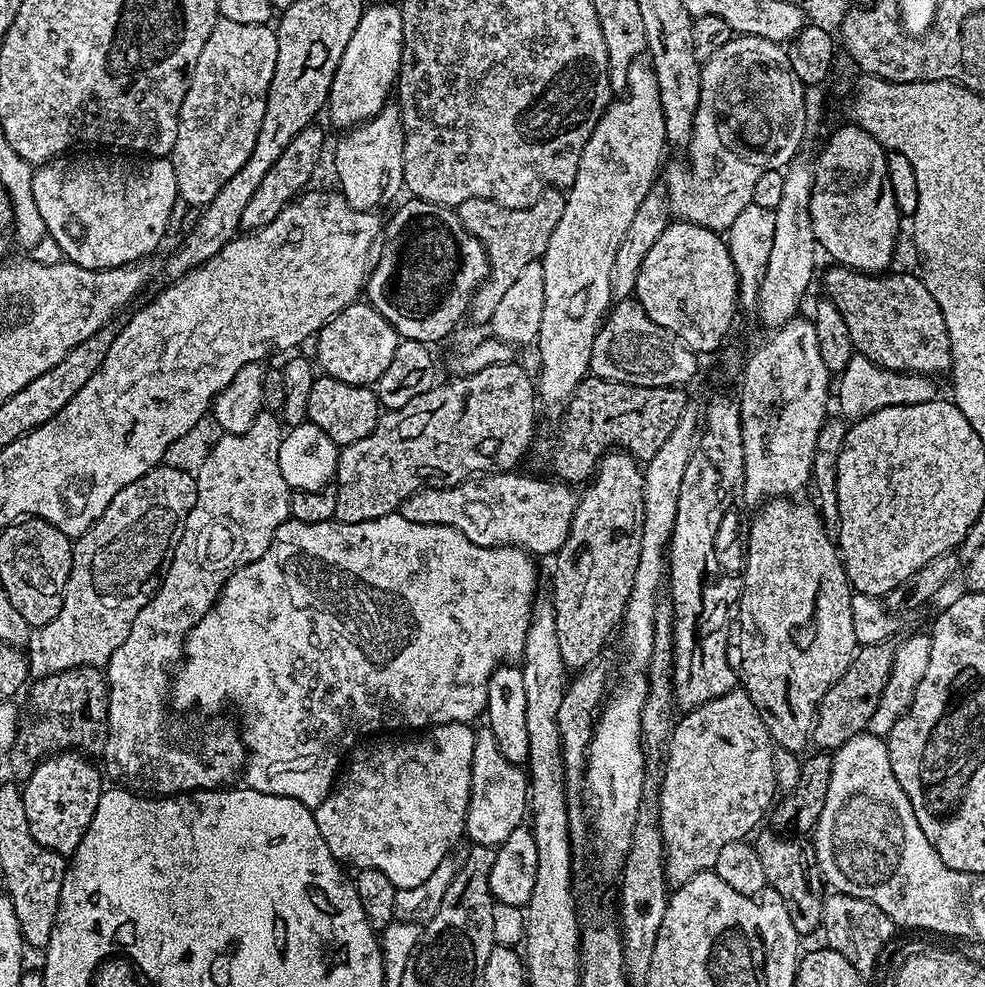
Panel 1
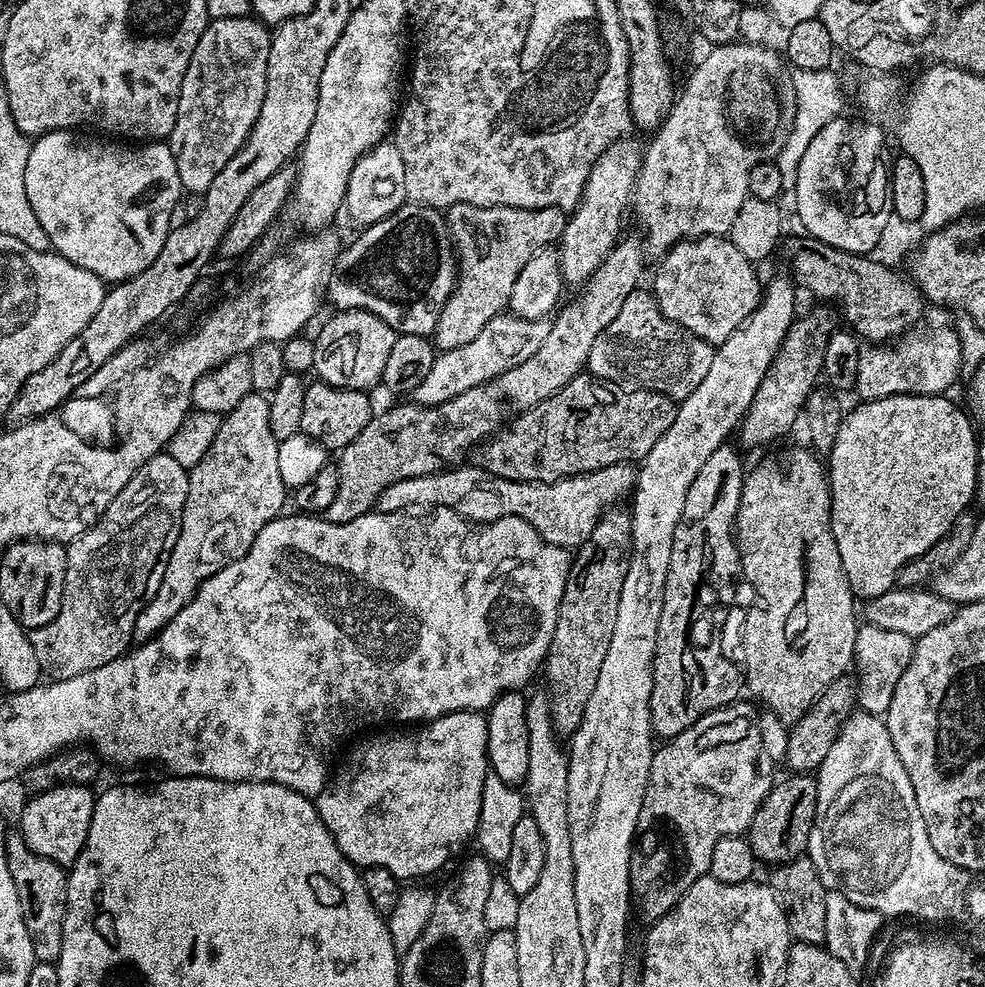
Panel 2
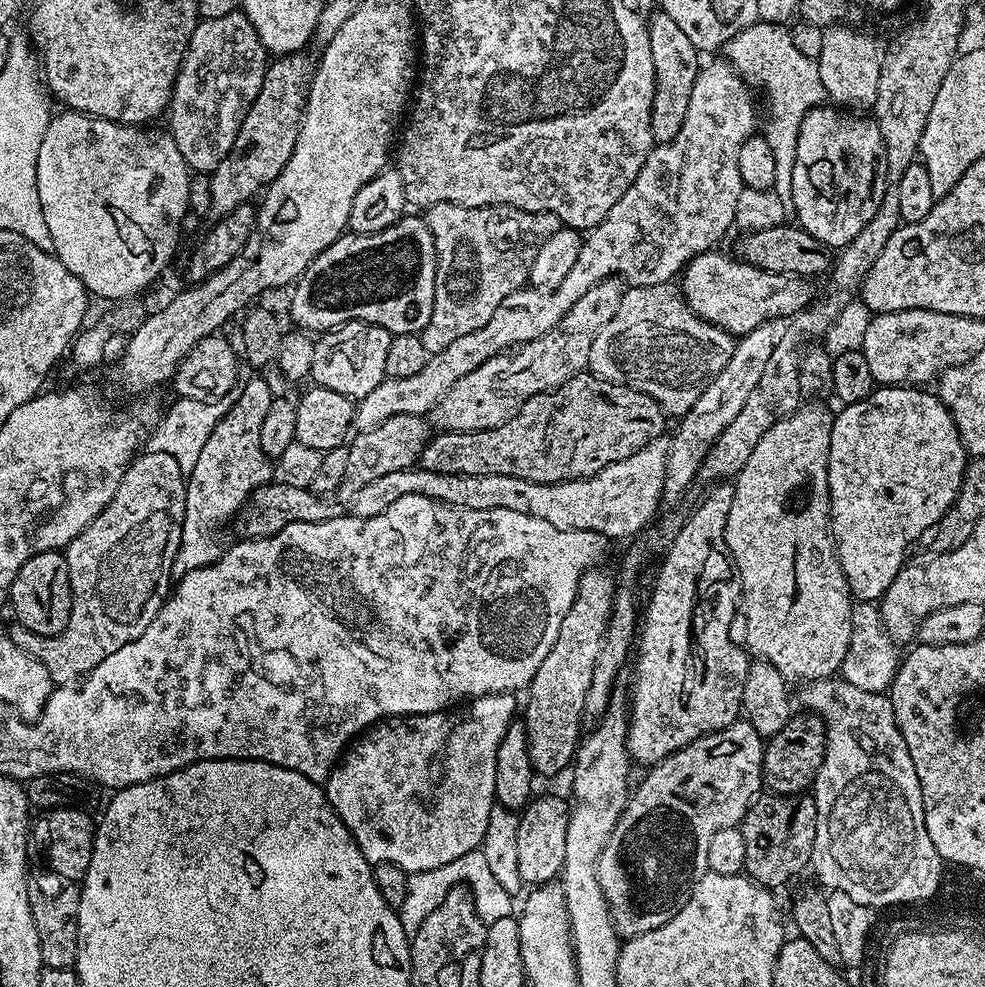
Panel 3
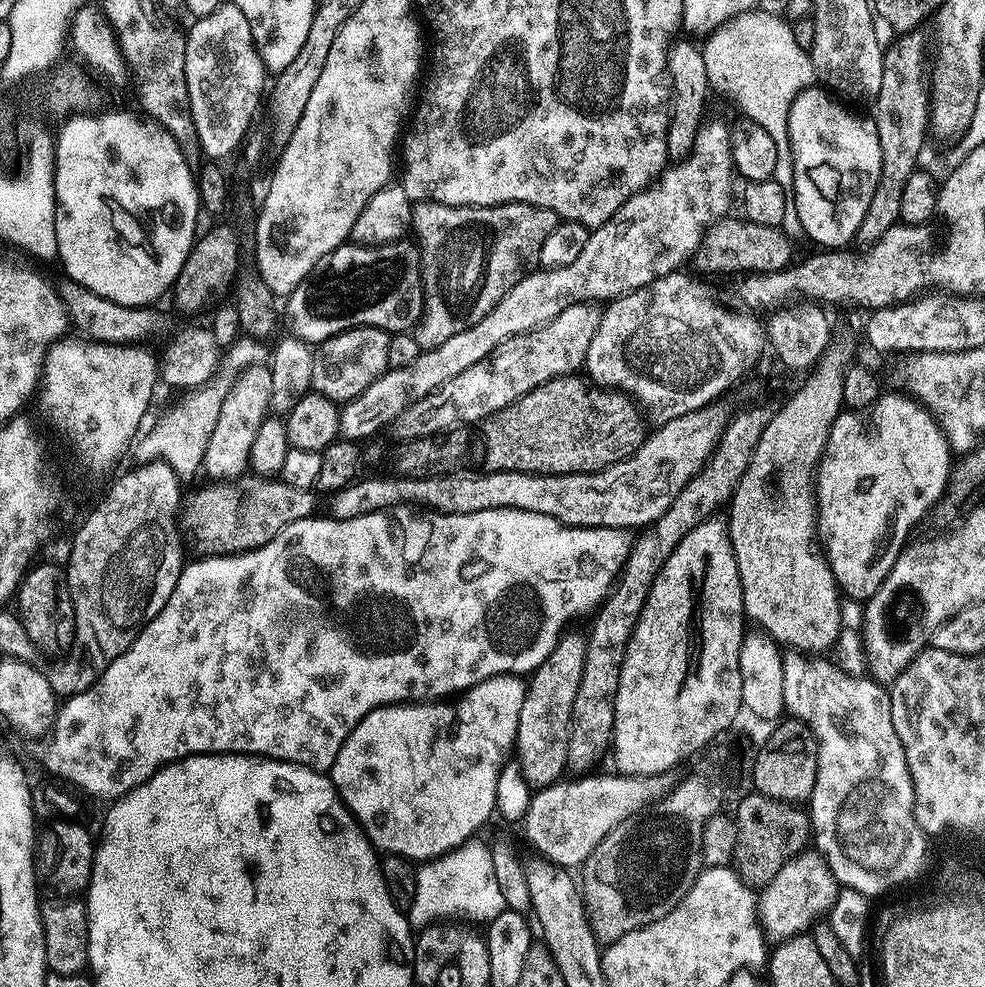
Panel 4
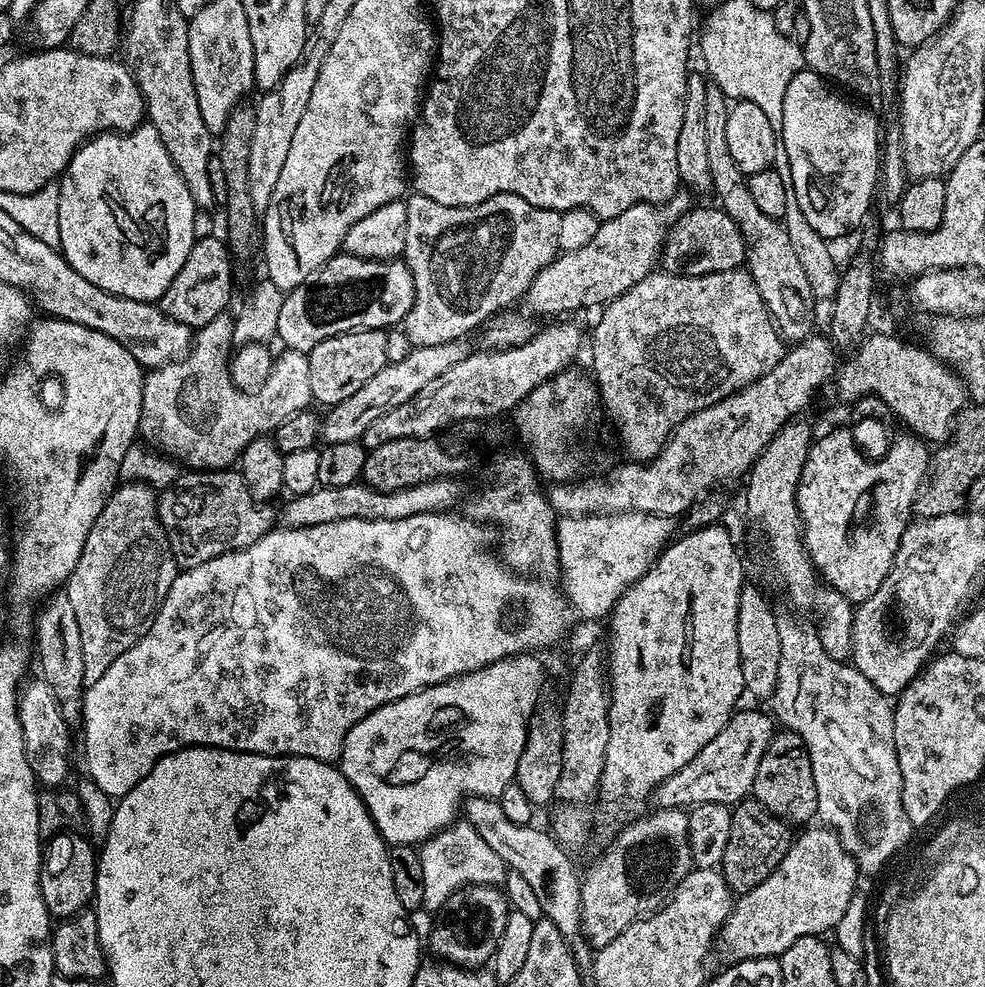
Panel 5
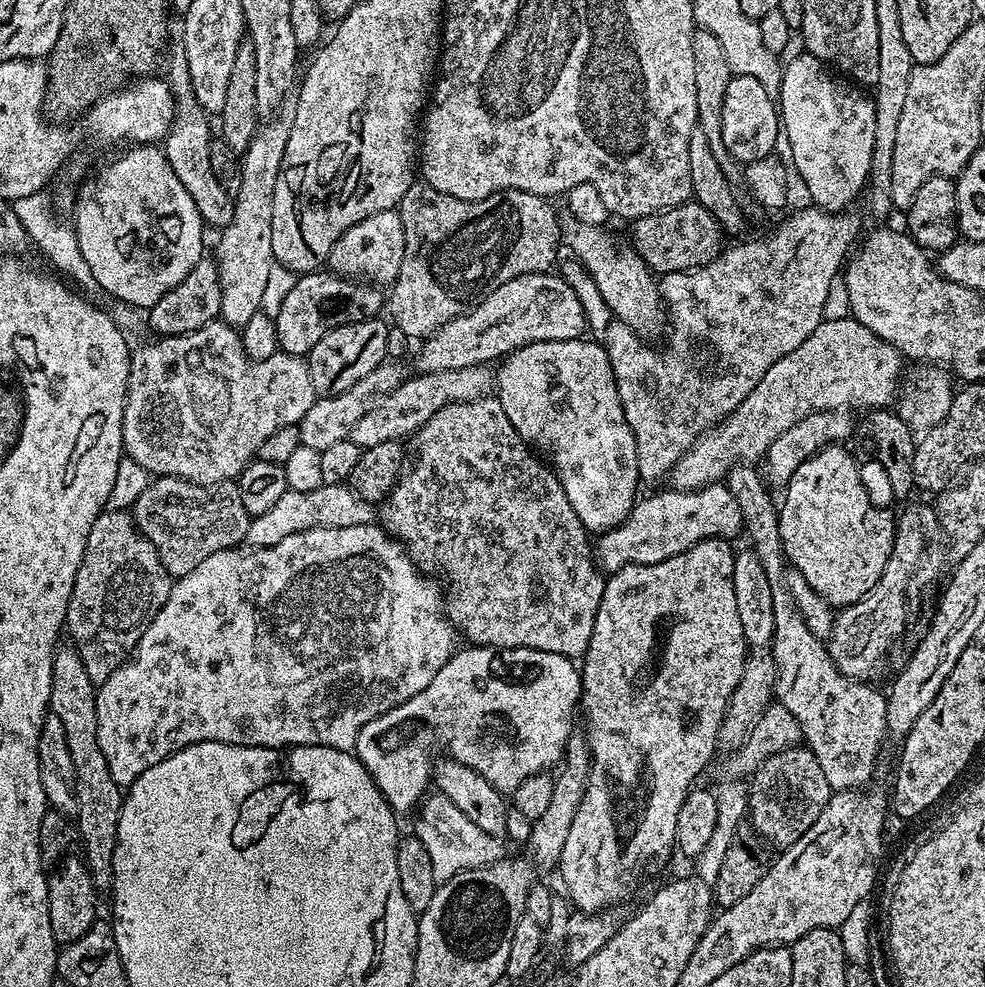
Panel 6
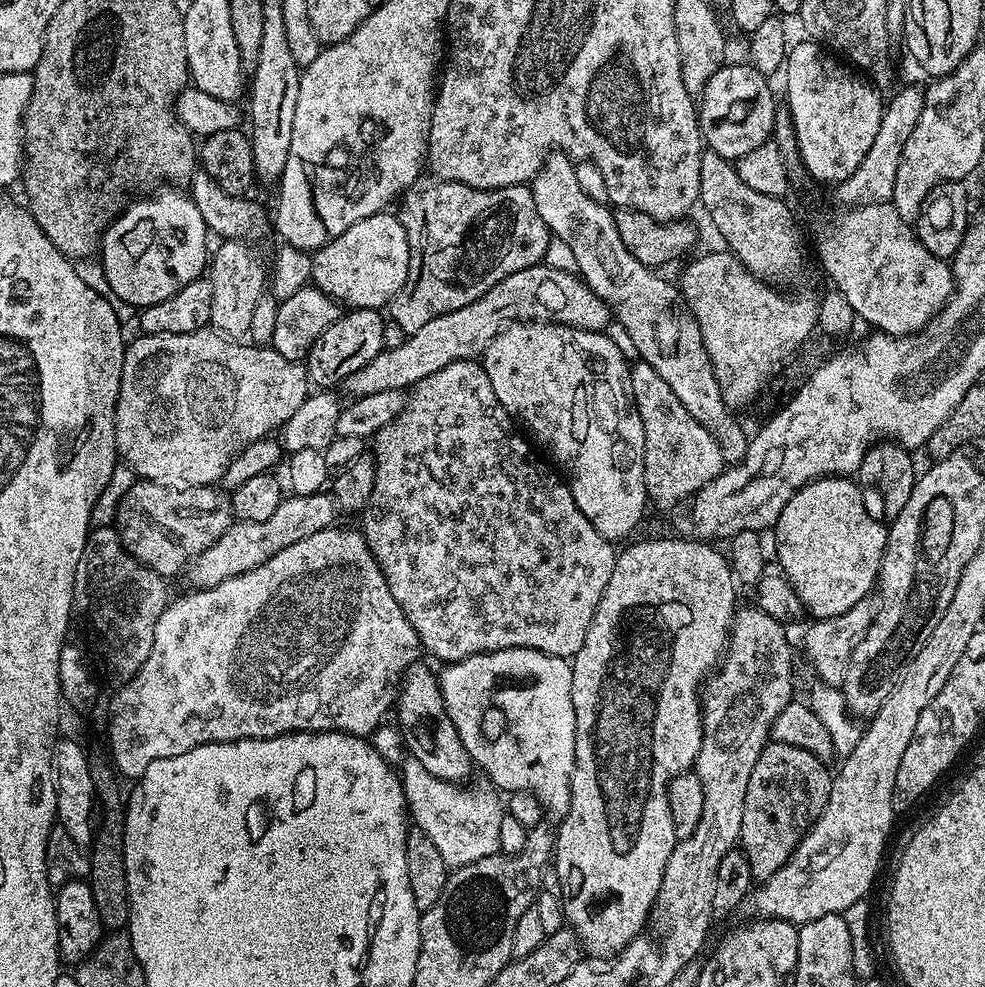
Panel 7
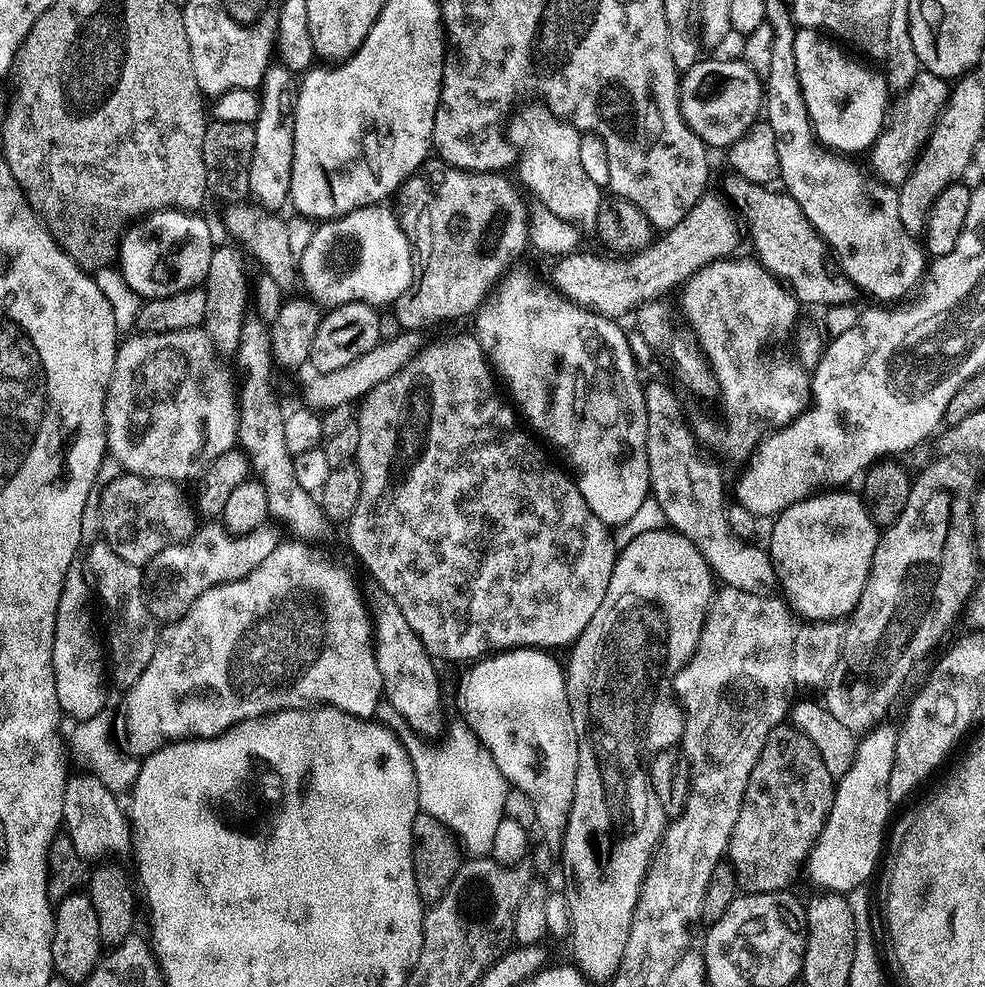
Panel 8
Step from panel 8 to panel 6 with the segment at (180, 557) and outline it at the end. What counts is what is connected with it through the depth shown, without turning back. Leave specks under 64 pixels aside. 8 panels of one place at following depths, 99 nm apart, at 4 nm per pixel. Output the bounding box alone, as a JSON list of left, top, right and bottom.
[247,483,374,548]

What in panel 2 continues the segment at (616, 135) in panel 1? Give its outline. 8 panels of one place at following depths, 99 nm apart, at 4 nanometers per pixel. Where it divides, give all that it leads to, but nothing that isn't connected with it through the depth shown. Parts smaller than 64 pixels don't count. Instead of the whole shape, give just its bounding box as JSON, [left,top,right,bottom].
[558,138,641,285]

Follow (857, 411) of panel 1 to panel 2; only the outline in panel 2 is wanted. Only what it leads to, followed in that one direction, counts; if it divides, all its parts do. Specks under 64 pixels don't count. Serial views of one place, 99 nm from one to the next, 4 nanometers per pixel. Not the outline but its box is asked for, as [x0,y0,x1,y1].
[854,327,962,401]

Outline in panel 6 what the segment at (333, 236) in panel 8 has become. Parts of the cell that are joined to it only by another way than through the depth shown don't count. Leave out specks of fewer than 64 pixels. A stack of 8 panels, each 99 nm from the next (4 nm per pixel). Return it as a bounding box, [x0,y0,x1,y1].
[326,211,404,286]

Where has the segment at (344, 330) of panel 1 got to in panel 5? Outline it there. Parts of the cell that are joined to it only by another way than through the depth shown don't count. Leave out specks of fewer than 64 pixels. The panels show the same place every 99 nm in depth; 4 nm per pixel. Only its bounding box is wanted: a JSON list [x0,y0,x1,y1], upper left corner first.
[307,328,388,406]

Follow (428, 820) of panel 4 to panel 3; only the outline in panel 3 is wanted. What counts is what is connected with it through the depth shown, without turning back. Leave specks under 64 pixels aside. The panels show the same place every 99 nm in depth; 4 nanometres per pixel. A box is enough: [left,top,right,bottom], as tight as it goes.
[326,692,518,874]

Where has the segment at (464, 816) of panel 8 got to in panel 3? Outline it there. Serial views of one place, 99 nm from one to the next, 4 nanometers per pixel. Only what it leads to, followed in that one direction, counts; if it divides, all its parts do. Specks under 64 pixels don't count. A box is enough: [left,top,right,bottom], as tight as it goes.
[398,850,513,934]

